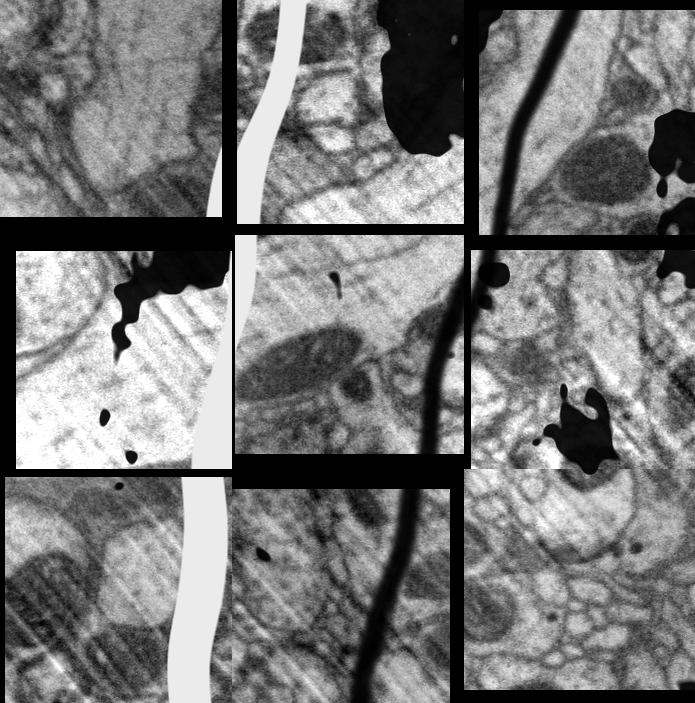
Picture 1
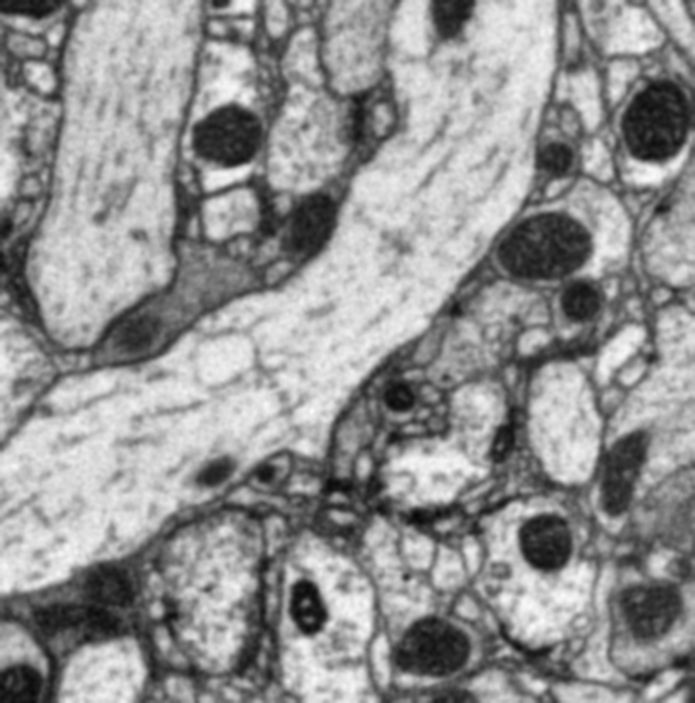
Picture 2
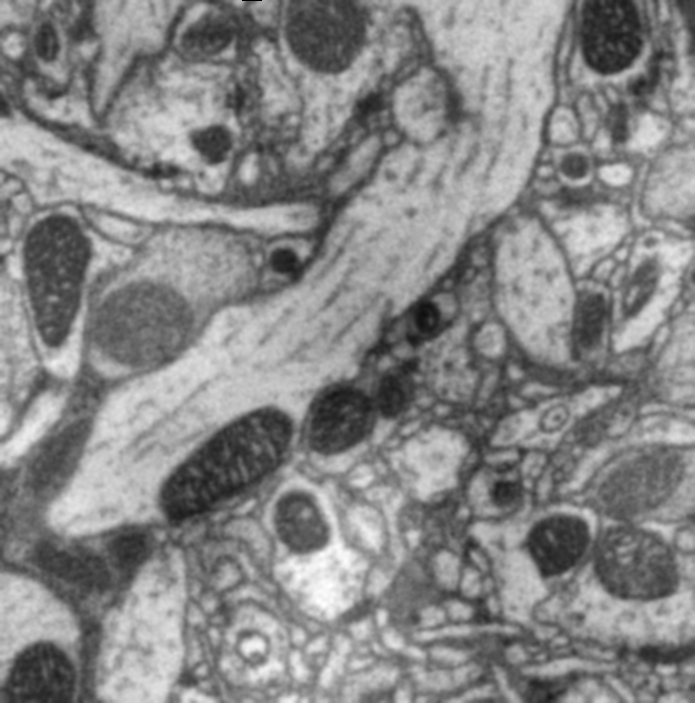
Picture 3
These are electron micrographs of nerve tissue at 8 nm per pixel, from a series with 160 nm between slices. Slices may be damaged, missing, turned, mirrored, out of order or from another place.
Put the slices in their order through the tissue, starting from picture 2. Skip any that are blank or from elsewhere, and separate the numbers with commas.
2, 1, 3

